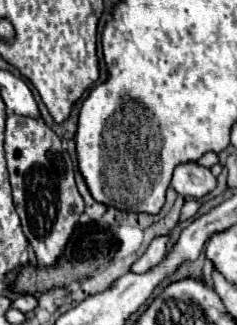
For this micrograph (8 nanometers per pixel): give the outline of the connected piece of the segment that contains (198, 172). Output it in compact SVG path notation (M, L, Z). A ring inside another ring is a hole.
M186 162L174 170L170 186L182 196L202 198L216 188L216 178L208 168L198 166L196 162Z

